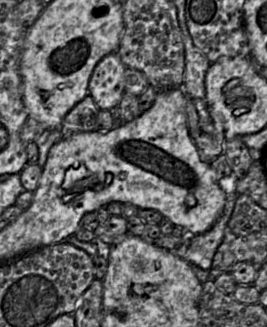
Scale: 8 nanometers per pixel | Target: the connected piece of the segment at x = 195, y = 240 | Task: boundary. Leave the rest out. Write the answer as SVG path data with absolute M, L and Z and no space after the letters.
M226 186L226 202L221 216L205 233L192 235L190 244L182 246L176 255L190 264L195 264L209 272L214 255L224 238L224 231L229 222L238 194Z

